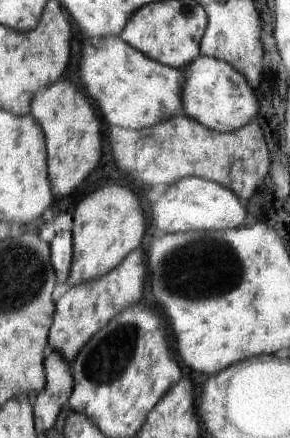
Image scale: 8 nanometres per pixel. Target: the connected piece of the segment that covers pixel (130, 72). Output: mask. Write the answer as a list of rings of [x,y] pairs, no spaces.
[[[107,35],[85,40],[79,72],[85,94],[95,100],[111,127],[139,130],[181,113],[182,88],[186,83],[184,70],[146,57],[120,36]]]

